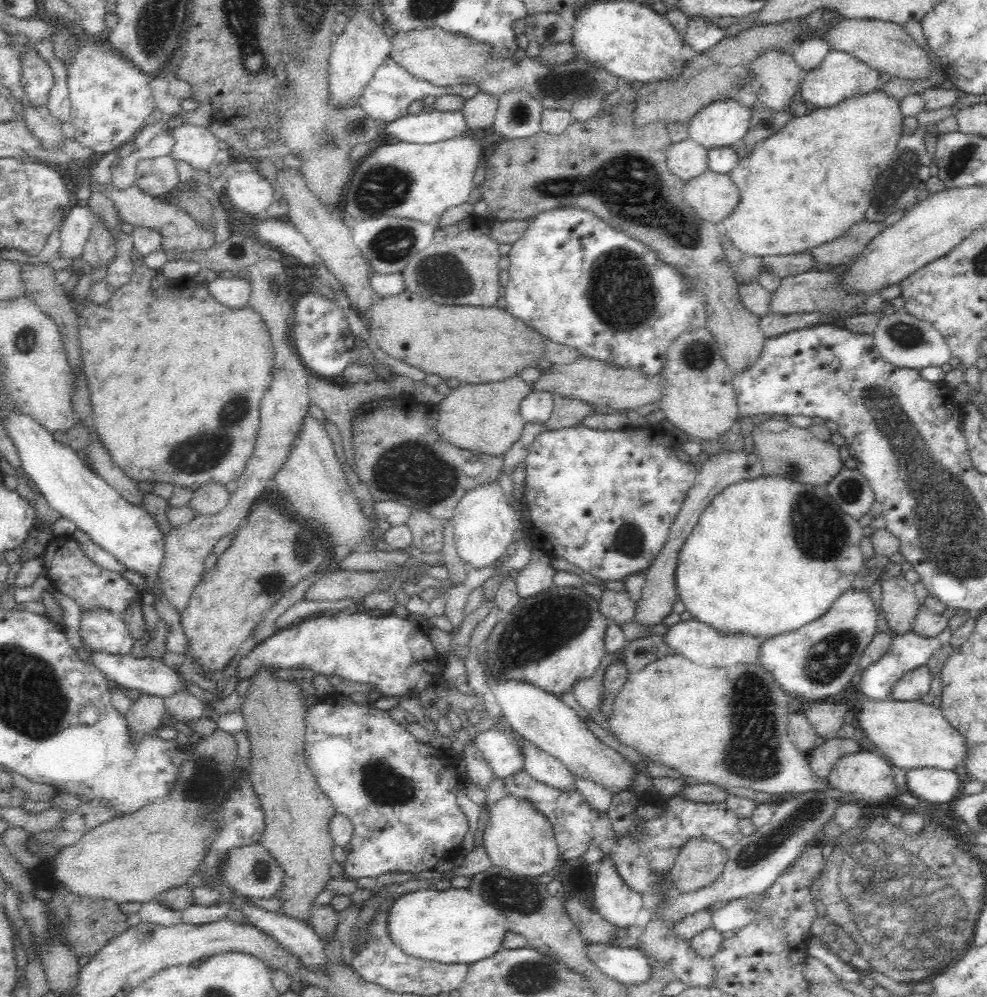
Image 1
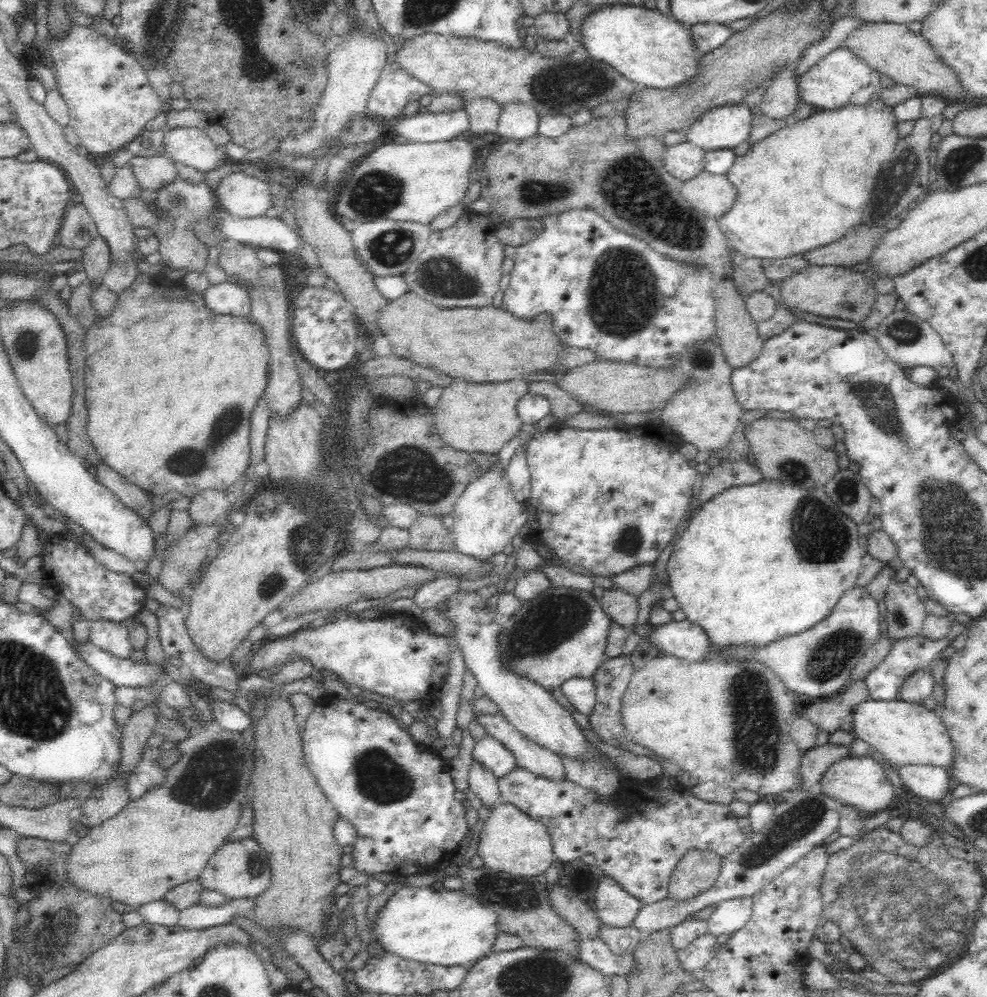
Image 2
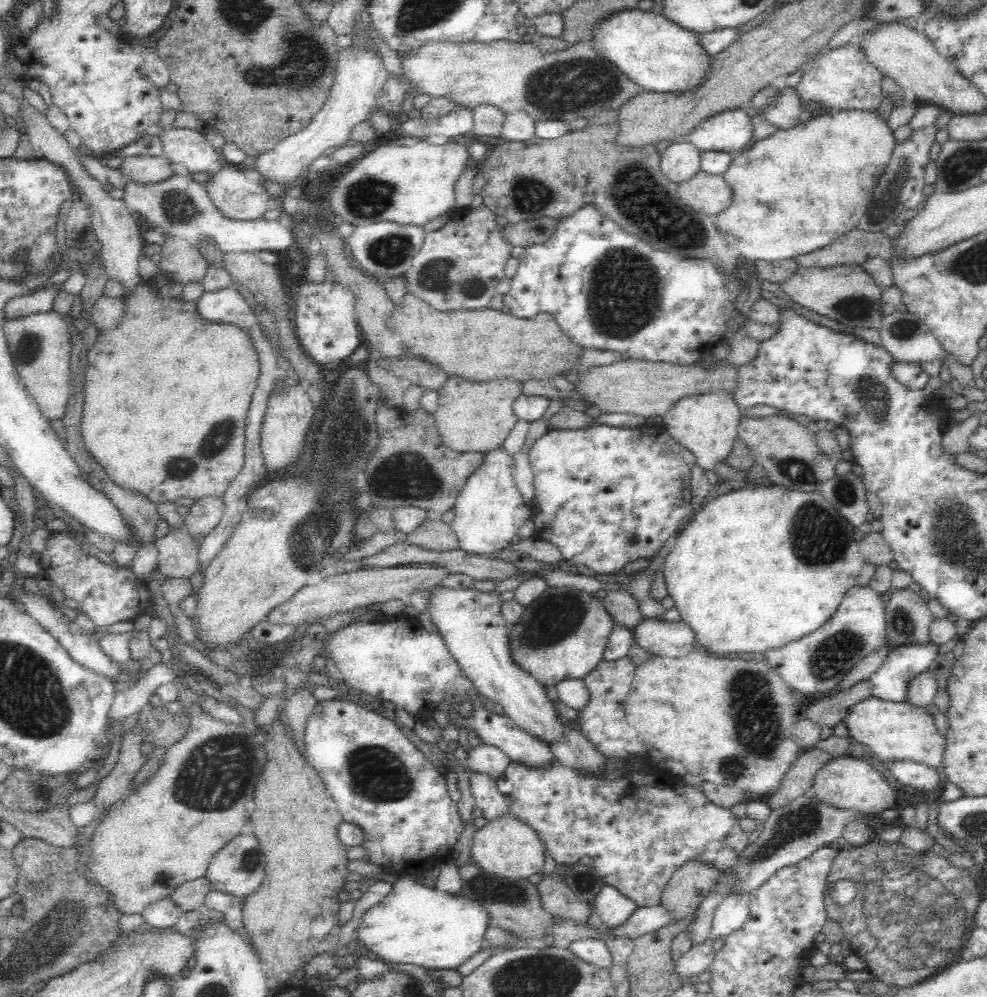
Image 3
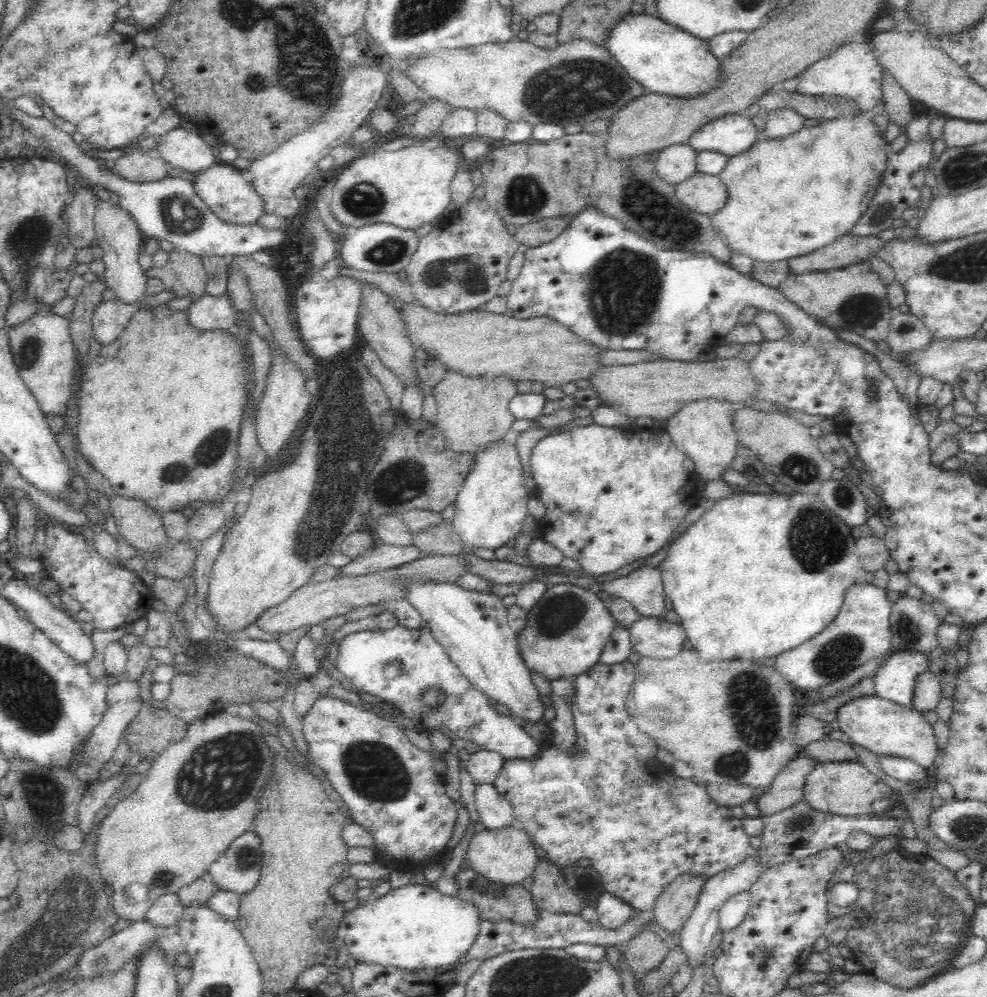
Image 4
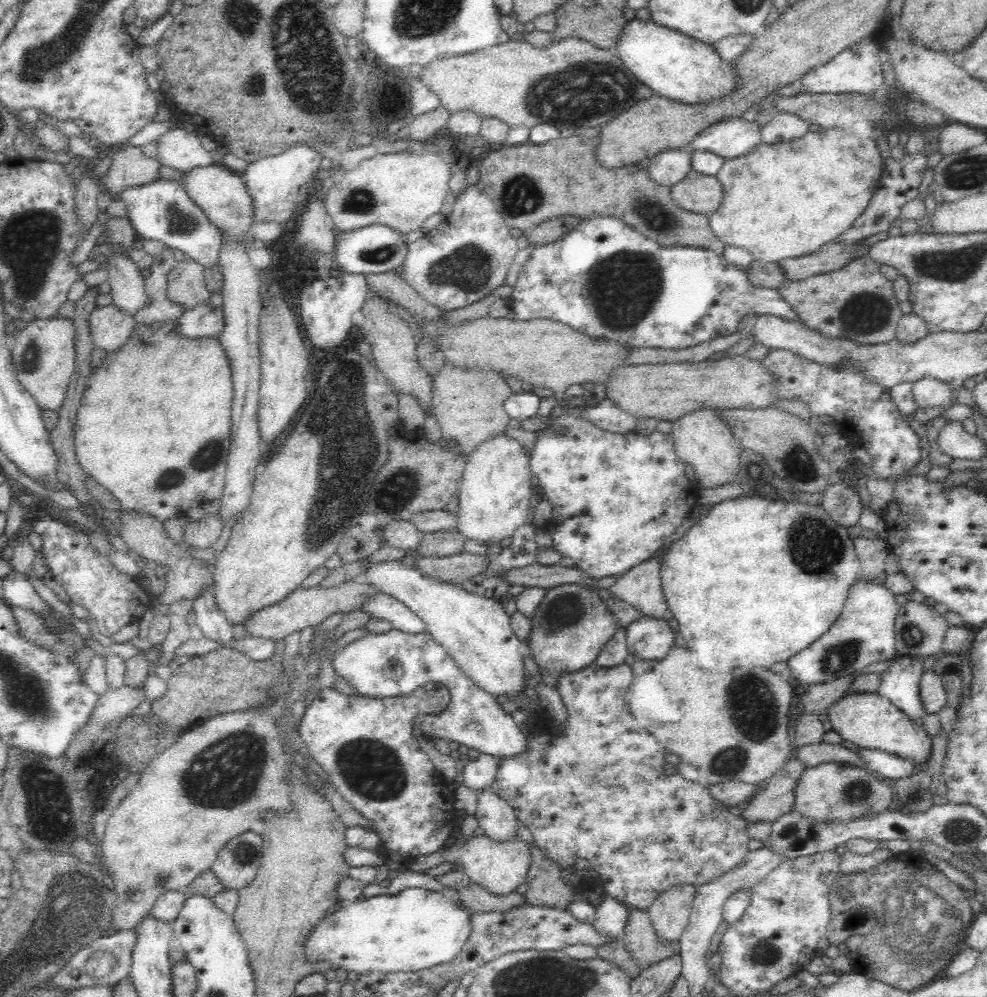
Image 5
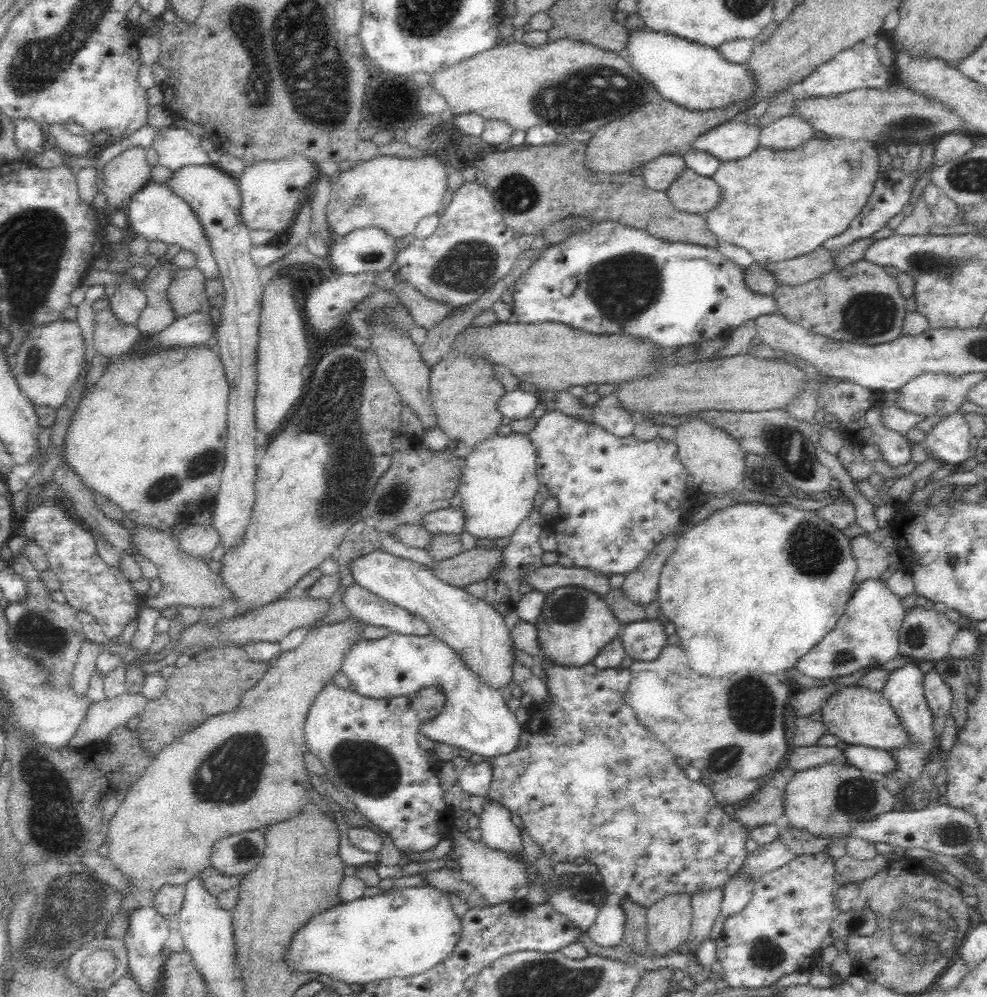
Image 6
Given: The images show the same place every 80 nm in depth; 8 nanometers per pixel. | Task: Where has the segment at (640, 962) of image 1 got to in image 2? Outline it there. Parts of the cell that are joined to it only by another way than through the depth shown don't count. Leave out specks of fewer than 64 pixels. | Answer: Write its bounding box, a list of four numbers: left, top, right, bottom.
[578,937,634,978]

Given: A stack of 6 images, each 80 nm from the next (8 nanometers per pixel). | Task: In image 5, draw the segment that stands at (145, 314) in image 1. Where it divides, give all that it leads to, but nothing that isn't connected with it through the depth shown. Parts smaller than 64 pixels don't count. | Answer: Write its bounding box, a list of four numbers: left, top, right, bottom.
[74,322,234,524]

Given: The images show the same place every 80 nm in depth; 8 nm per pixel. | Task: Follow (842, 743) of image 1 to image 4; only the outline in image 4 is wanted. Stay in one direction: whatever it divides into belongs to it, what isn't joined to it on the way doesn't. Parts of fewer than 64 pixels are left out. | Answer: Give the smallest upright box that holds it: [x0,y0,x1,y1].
[754,755,816,816]

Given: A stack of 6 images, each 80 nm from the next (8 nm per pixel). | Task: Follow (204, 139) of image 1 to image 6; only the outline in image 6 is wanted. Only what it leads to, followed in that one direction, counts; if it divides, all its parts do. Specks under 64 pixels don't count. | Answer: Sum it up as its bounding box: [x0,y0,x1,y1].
[150,126,212,172]

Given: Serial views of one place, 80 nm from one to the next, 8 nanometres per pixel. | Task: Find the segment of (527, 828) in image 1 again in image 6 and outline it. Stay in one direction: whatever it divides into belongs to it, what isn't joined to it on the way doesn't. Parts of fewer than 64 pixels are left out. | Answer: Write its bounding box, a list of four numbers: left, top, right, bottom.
[448,826,527,906]

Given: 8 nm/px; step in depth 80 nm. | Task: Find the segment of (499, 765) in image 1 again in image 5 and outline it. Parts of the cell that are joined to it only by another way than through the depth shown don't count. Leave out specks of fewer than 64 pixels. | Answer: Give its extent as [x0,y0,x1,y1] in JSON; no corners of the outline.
[462,754,498,793]

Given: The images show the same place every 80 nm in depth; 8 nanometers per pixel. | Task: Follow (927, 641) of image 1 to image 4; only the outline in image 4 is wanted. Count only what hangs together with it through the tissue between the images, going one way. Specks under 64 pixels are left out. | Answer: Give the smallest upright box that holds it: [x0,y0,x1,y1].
[873,651,927,708]

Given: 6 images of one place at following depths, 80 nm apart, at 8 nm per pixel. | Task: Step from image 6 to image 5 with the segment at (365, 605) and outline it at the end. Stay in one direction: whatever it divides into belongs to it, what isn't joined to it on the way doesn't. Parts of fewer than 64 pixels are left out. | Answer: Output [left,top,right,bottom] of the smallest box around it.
[358,592,427,634]

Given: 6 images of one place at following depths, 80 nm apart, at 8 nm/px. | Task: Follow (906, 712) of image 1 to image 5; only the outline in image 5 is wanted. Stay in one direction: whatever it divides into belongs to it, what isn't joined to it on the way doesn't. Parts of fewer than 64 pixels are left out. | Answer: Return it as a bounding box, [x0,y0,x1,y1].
[822,693,932,765]

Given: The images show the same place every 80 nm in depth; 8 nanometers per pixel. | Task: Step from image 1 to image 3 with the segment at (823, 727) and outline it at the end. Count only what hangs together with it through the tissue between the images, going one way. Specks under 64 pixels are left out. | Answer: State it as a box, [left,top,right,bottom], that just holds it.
[806,680,873,728]

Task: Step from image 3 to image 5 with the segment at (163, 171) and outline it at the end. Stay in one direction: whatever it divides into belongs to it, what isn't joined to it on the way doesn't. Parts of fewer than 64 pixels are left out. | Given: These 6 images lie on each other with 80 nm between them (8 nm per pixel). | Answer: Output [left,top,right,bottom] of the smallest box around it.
[102,146,160,199]

